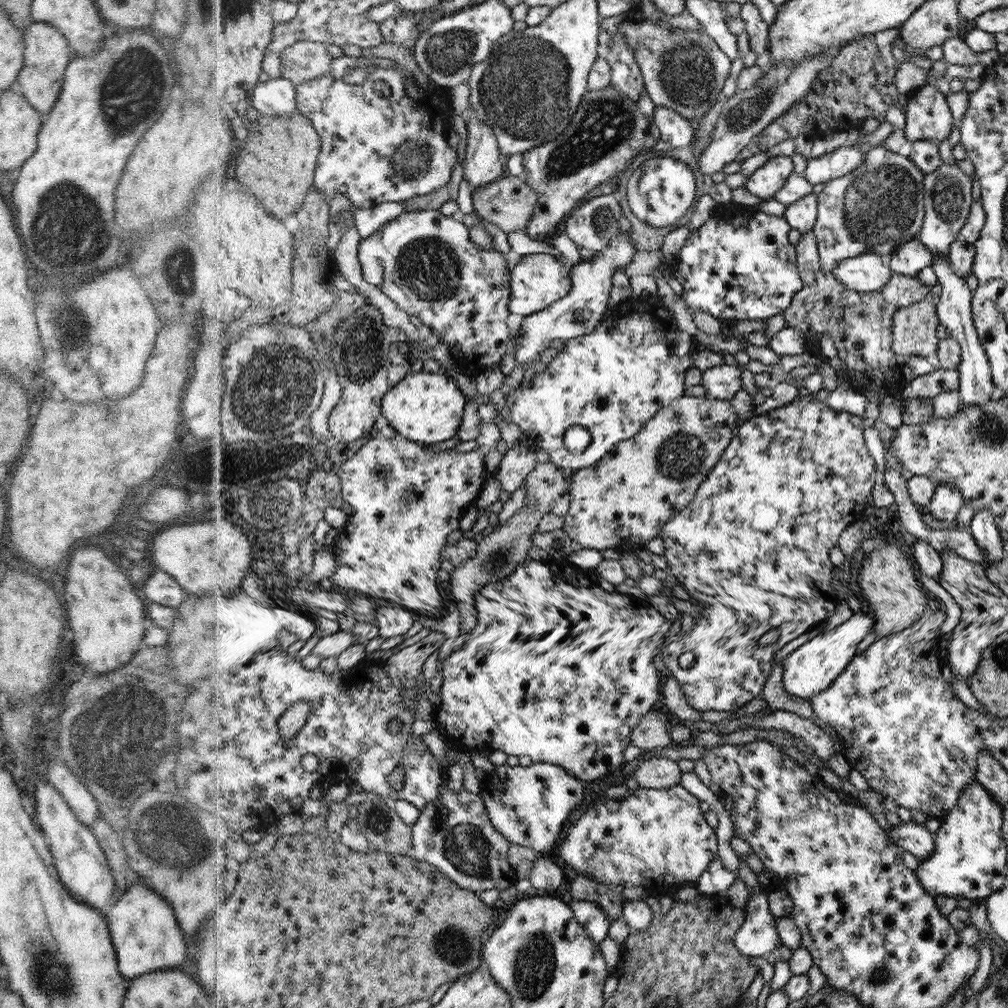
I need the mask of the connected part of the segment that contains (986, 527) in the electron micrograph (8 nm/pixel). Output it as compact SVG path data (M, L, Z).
M978 510L974 514L968 529L972 531L972 537L980 544L980 548L986 554L986 560L982 562L985 568L994 566L996 562L1000 562L1005 557L1006 552L1002 547L1004 541L990 510Z

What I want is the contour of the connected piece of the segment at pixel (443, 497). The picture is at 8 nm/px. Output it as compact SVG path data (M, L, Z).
M377 435L369 440L358 453L343 463L338 474L342 477L345 501L353 506L354 511L334 547L338 554L338 569L330 578L334 587L355 595L374 596L422 616L441 616L446 604L438 586L443 552L449 547L450 534L461 529L460 518L478 498L484 486L482 476L486 476L486 469L480 449L463 453L453 449L433 450L399 436L388 439Z

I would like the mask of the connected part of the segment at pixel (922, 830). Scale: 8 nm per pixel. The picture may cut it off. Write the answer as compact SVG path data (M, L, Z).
M902 821L899 825L891 826L888 835L892 835L892 840L896 841L896 844L914 854L919 861L930 858L934 852L934 835L925 825L919 825L914 821Z

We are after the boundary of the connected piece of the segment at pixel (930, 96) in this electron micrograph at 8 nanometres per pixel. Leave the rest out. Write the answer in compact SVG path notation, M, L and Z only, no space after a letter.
M931 82L910 94L905 108L906 124L903 130L910 142L930 140L939 145L950 136L954 117L950 114L946 95Z

